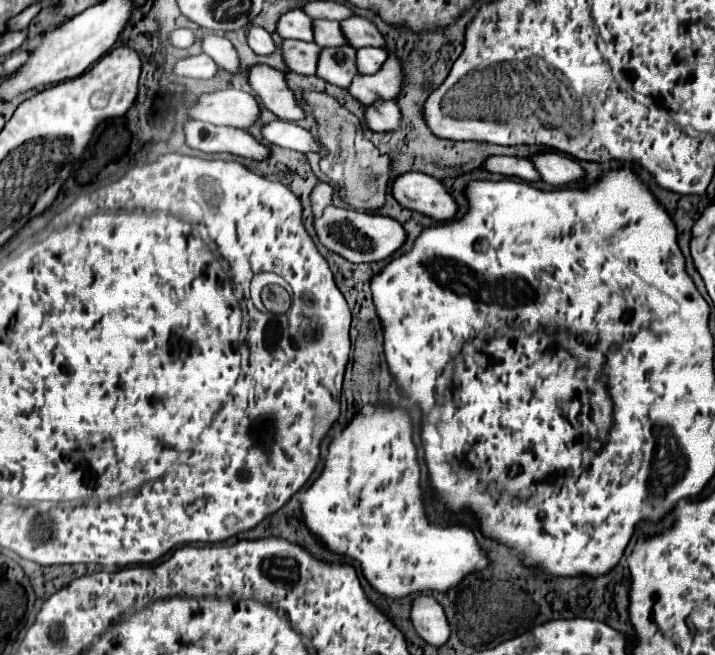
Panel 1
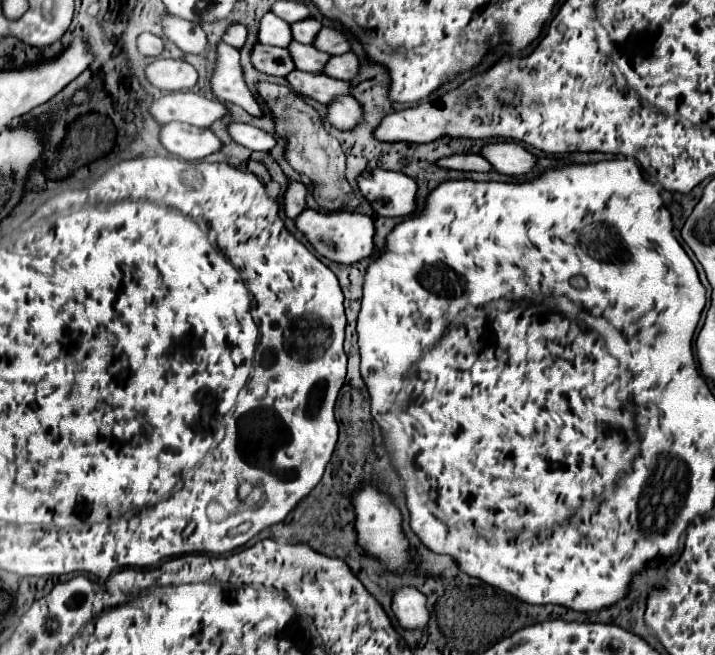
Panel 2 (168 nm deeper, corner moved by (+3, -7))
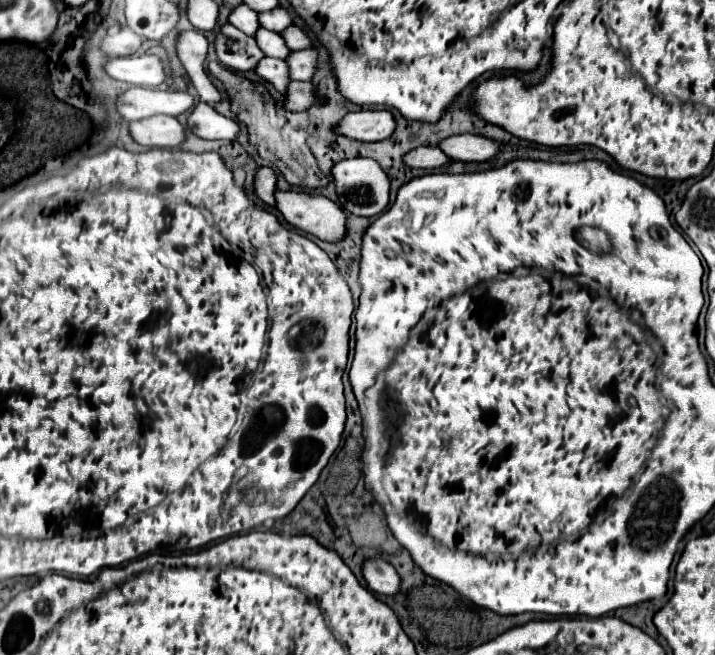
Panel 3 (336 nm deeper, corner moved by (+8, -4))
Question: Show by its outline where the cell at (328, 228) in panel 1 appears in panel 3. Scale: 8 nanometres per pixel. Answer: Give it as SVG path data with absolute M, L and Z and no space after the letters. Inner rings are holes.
M276 192L276 208L282 212L288 224L314 234L322 242L342 242L348 234L348 214L336 202L320 194L304 192Z

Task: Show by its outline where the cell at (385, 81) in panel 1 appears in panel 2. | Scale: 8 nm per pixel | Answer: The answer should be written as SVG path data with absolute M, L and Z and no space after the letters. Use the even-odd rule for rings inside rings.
M291 71L287 77L289 85L293 87L295 93L303 95L303 97L311 97L319 103L329 103L335 95L347 95L349 93L349 83L347 81L339 81L339 79L331 79L327 75L313 75L313 73L305 73L305 71Z

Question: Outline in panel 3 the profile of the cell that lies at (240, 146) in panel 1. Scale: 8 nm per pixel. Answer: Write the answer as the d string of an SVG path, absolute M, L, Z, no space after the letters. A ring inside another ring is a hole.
M152 116L130 122L130 134L138 144L150 148L178 148L186 138L184 126L174 116Z

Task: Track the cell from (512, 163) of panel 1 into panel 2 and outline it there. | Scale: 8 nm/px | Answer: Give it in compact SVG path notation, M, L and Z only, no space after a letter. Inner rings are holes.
M451 155L437 161L443 169L461 169L461 171L493 171L491 163L485 163L481 155Z

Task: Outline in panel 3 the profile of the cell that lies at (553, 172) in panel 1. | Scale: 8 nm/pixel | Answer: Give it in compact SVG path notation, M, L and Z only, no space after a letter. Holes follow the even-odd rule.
M458 134L458 136L450 136L450 138L442 140L438 144L438 148L448 152L448 156L452 156L452 160L488 162L494 156L498 156L500 142L490 140L486 136L478 136L478 134Z

